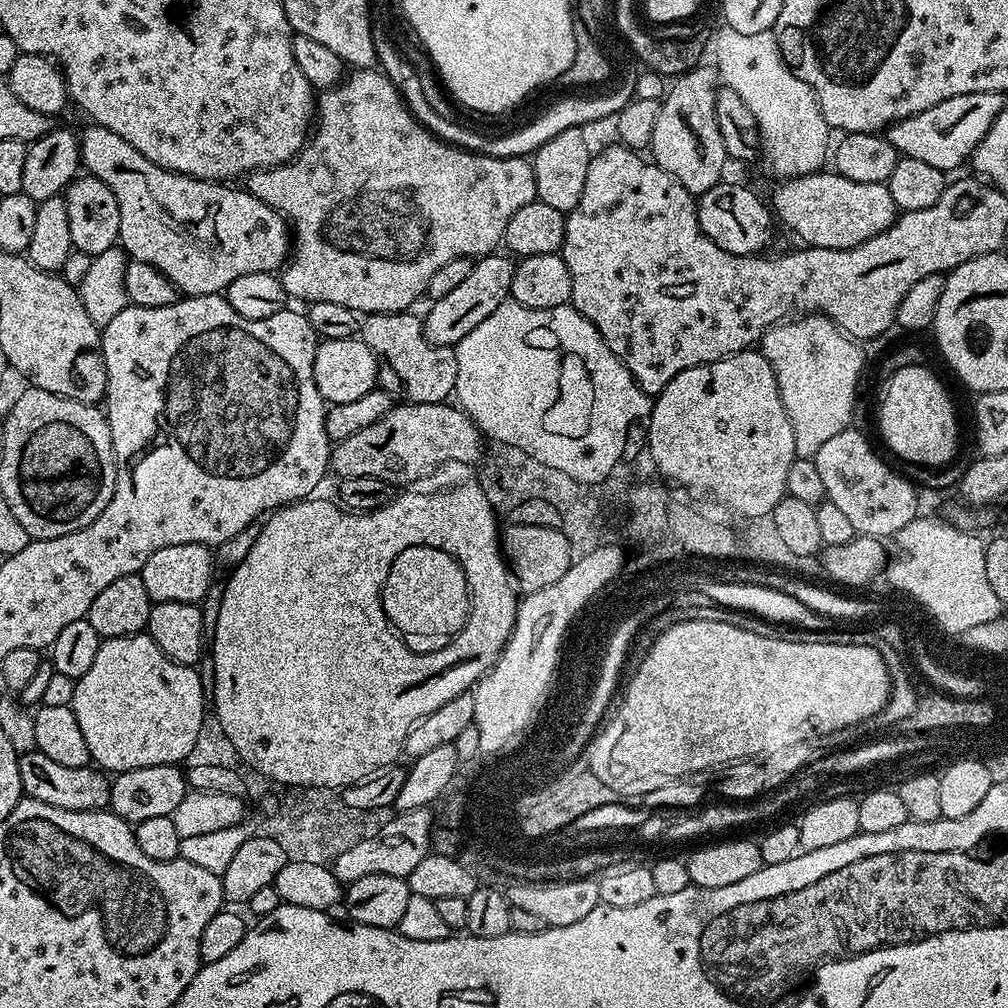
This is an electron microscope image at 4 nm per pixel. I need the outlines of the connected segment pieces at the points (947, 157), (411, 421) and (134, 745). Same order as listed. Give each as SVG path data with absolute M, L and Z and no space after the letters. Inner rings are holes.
M1003 92L958 94L958 98L946 98L946 102L930 106L930 110L922 110L905 120L889 124L886 135L900 156L922 158L922 162L930 162L930 166L948 174L951 168L958 167L963 160L965 163L971 157L978 142L986 138L990 126L994 126L994 118L998 118L1004 107L1006 96Z
M400 402L382 414L374 426L366 426L358 430L358 434L350 434L350 438L335 441L330 468L340 478L378 478L390 486L412 486L439 464L448 464L451 460L456 464L479 461L480 440L480 429L455 403Z
M137 634L134 636L110 636L101 639L100 649L94 657L94 663L90 666L90 670L86 670L86 674L82 674L76 681L74 698L70 706L74 710L74 718L78 718L78 726L82 730L82 734L86 737L86 750L90 750L92 755L91 763L105 773L119 774L126 770L138 770L146 766L179 765L180 760L187 761L194 750L194 742L198 742L198 730L202 730L202 722L206 719L204 703L206 704L206 697L197 669L174 662L166 654L162 654L162 650L158 650L158 646L147 634Z

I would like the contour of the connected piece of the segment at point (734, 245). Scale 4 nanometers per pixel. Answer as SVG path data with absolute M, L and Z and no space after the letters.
M721 182L714 185L710 190L706 190L696 202L696 217L698 226L710 242L722 246L735 256L755 256L765 251L764 247L772 240L772 222L774 223L774 213L767 203L760 201L760 196L756 192L751 192L744 184L728 184Z

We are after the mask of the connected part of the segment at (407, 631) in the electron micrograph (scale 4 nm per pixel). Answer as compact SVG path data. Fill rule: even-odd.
M410 546L402 550L390 562L390 570L386 574L384 588L380 592L380 601L384 607L384 617L392 625L401 640L411 641L412 624L456 624L463 626L468 620L470 597L468 579L464 573L464 564L457 560L451 552L443 552L441 548L430 546Z

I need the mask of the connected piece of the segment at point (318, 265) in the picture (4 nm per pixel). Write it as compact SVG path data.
M376 68L352 70L333 88L323 89L319 93L314 117L314 127L310 139L300 149L293 160L287 160L273 168L259 169L247 177L246 190L254 198L266 202L274 211L279 212L288 221L290 236L294 243L290 255L282 269L285 293L303 302L338 302L352 312L371 314L374 312L403 312L413 307L419 296L423 297L428 290L434 270L446 266L454 258L479 258L492 253L501 247L506 230L506 222L514 218L515 212L522 210L530 202L537 200L534 186L534 170L531 163L523 156L494 157L481 154L479 151L467 151L455 144L447 143L429 132L413 116L407 107L399 89L392 84L390 77Z

